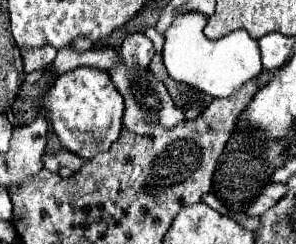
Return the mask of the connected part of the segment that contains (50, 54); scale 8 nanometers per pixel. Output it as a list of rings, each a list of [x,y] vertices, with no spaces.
[[[43,46],[43,48],[33,48],[27,52],[21,52],[25,74],[49,66],[55,60],[55,54],[57,54],[57,50],[53,46]]]

